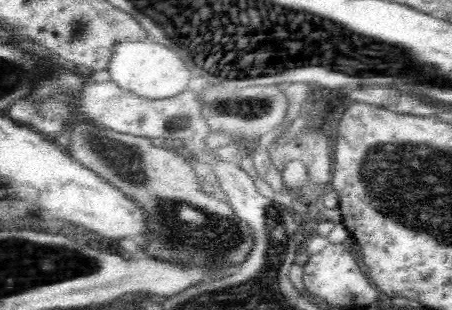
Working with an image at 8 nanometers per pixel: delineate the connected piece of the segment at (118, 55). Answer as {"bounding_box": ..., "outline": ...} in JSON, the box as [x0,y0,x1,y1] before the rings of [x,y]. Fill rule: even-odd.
{"bounding_box":[106,39,195,99],"outline":[[[151,39],[117,44],[106,69],[118,87],[143,99],[170,98],[195,82],[186,65],[182,64],[182,60],[172,50]]]}

